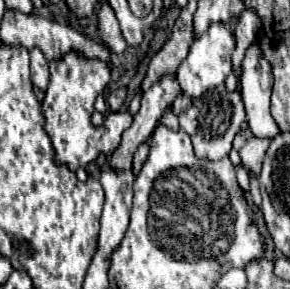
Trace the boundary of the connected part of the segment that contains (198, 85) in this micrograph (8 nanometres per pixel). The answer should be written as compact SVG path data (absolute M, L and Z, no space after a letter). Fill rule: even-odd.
M213 23L203 33L203 37L195 39L191 43L187 59L181 63L181 67L177 71L177 81L179 81L179 87L181 87L183 95L187 95L191 99L197 99L203 93L207 93L209 89L215 89L215 87L223 85L227 75L231 73L231 53L233 53L233 49L235 49L235 37L223 23Z

